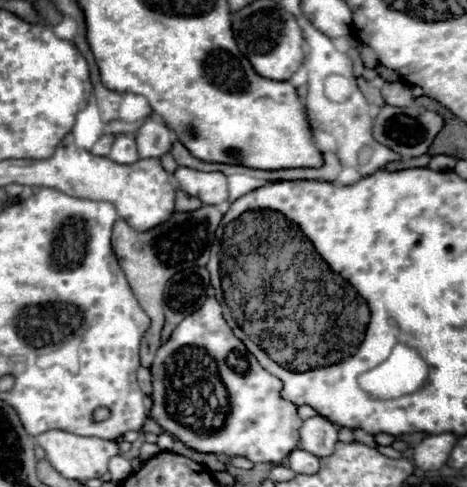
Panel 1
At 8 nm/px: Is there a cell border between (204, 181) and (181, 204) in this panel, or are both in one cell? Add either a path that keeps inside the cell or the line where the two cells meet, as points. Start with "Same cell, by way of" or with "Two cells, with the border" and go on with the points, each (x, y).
Two cells, with the border (176, 186), (181, 187), (181, 189), (185, 190), (190, 196), (195, 196), (196, 198), (199, 198), (203, 202), (203, 205)

